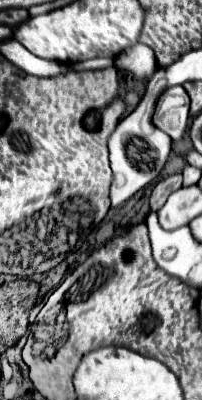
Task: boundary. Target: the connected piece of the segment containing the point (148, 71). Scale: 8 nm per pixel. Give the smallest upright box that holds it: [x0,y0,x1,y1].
[115,48,157,82]

